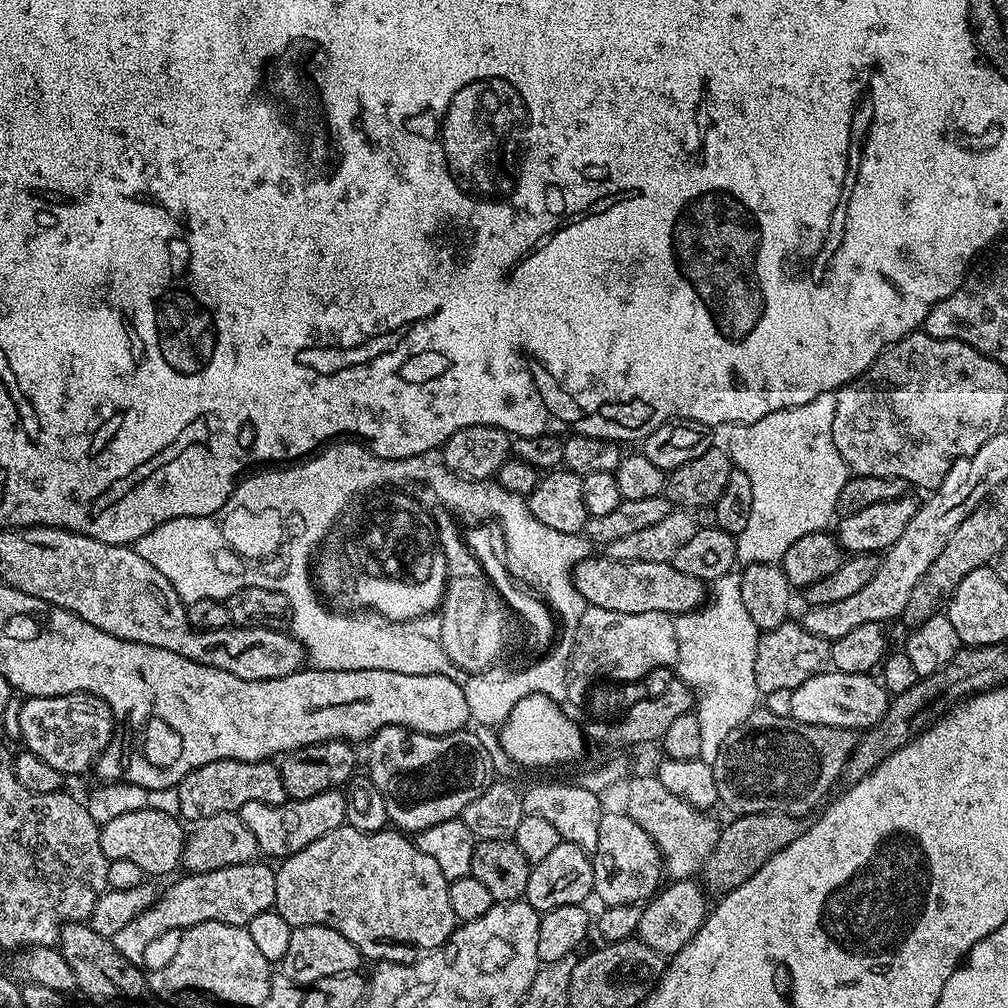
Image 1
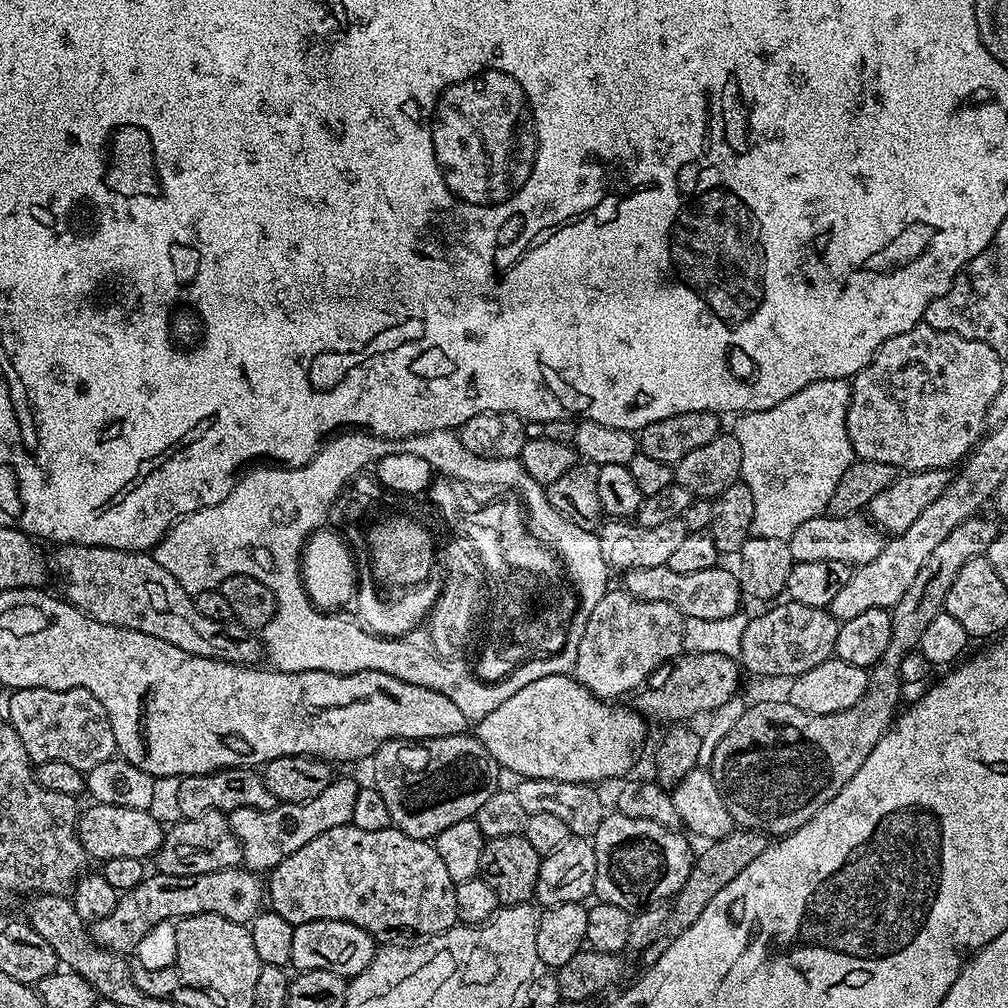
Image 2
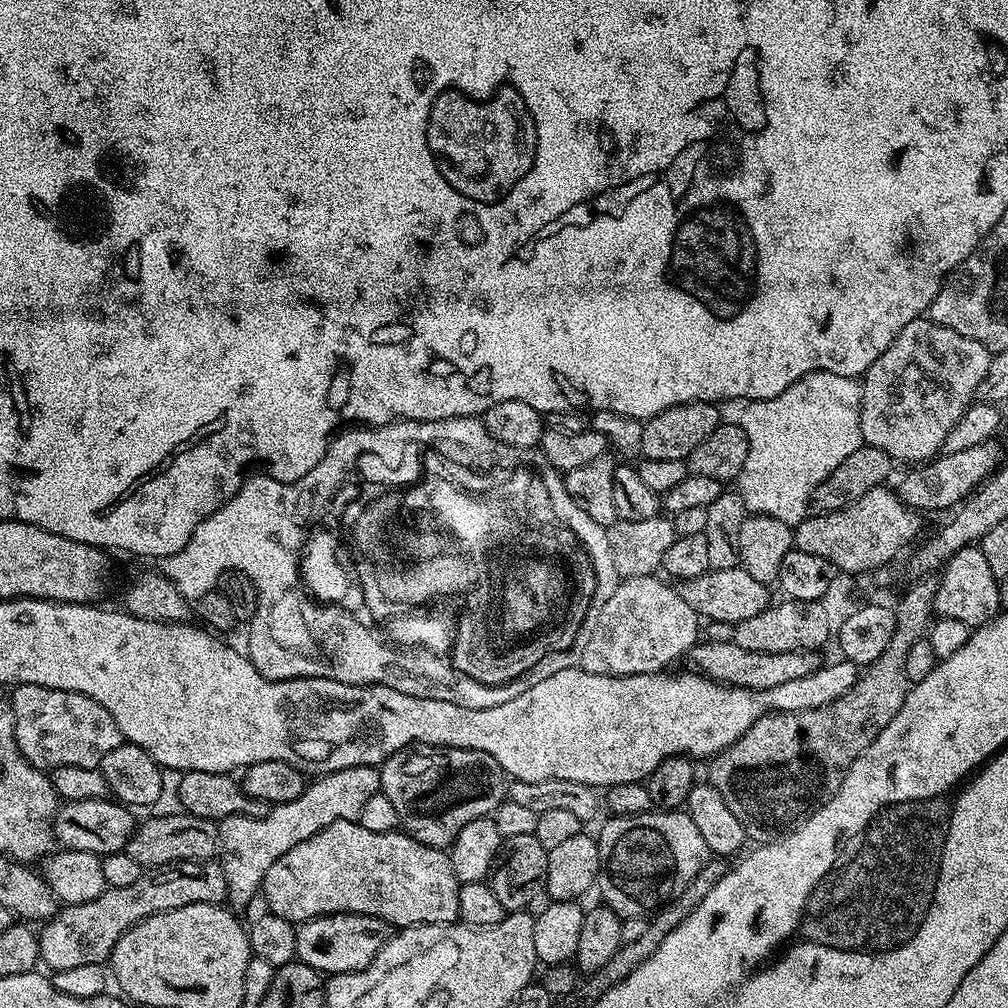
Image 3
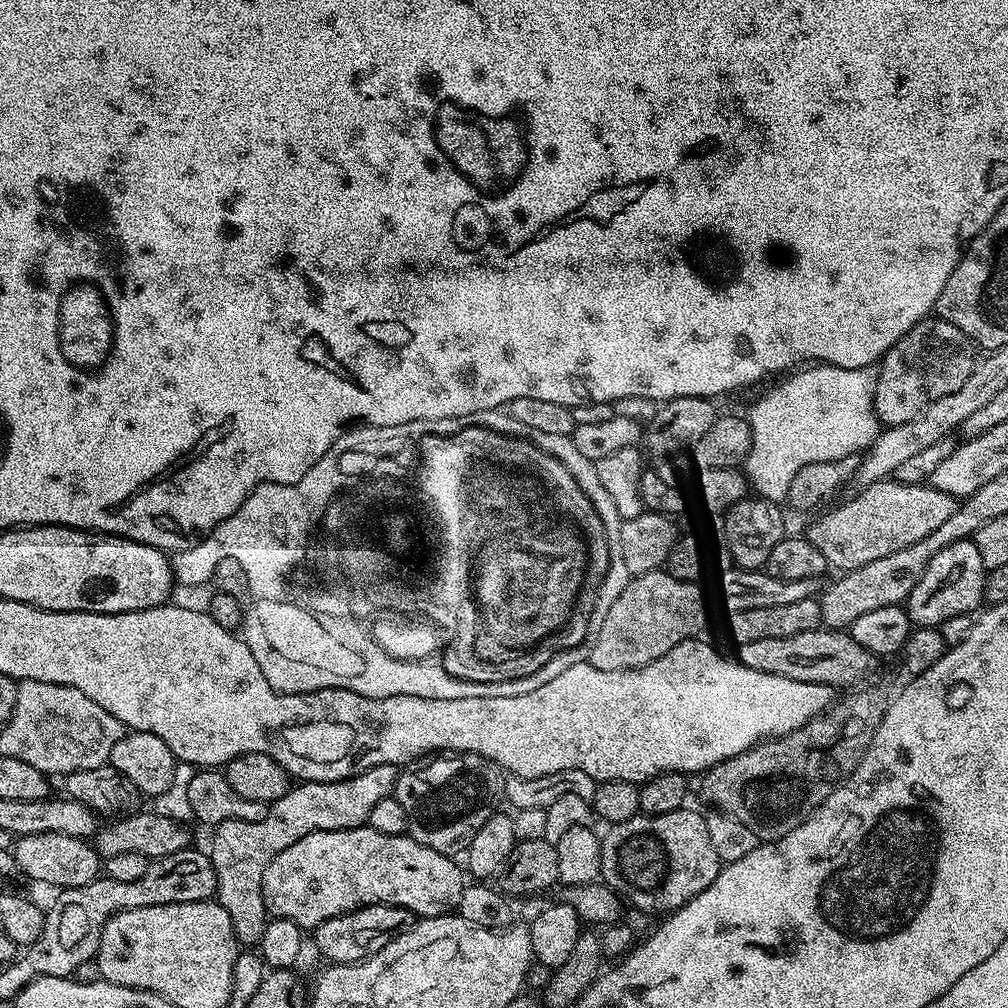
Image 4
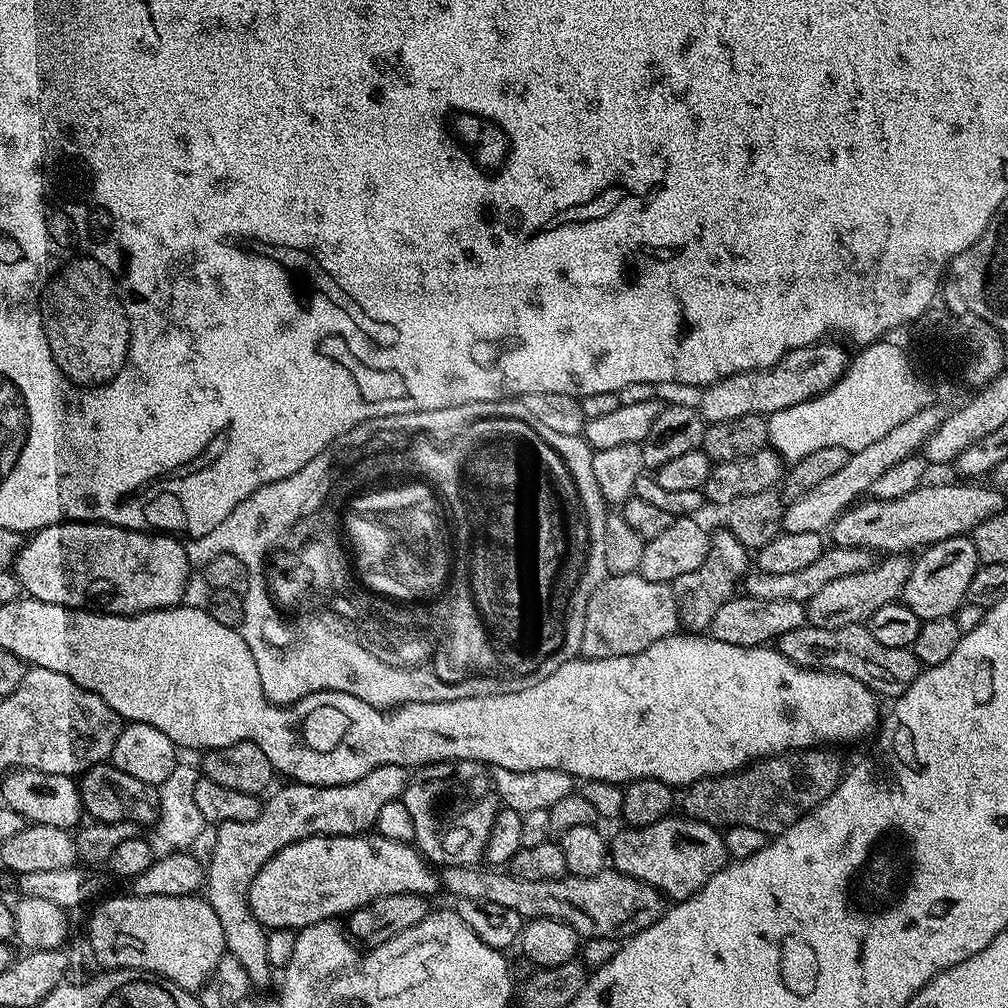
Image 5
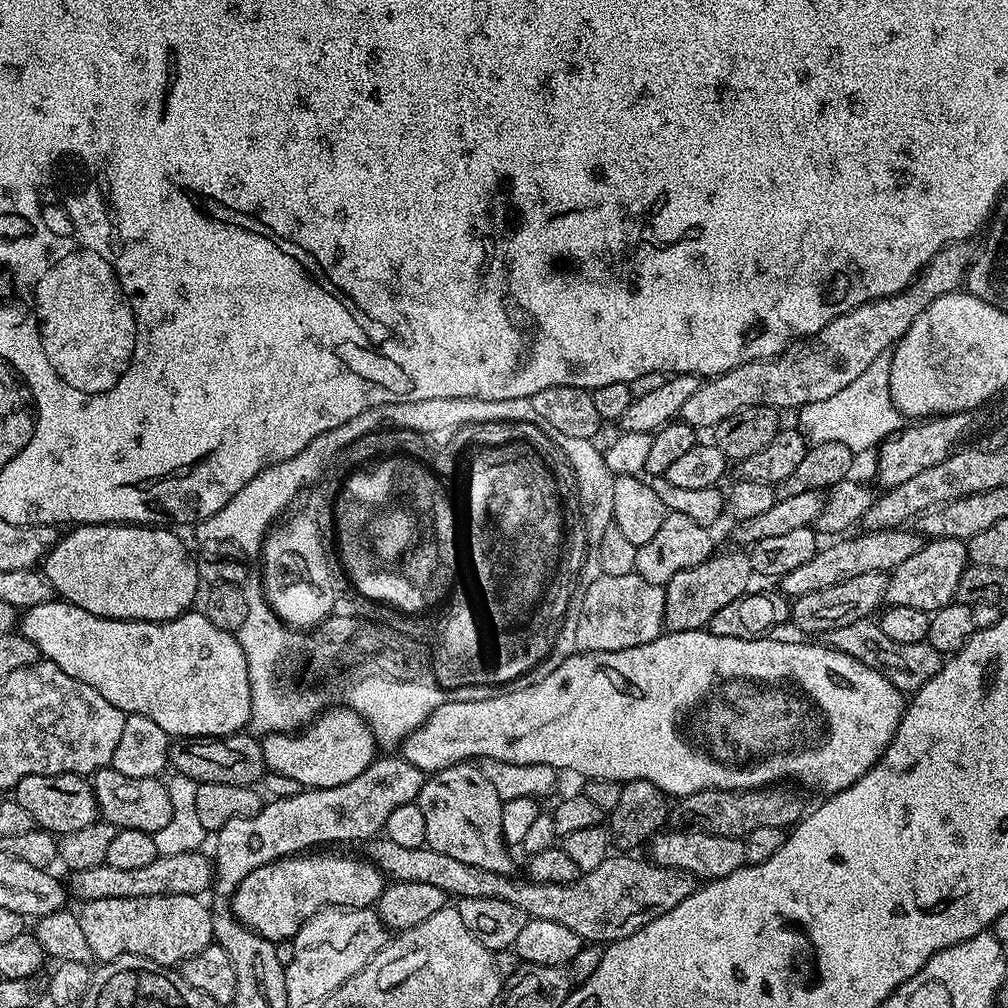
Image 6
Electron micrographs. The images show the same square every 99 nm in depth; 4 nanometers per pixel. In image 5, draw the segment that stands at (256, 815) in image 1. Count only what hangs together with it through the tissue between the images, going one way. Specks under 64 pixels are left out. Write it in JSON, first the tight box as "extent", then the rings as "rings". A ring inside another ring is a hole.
{"extent":[206,764,409,989],"rings":[[[387,764],[370,770],[370,774],[358,778],[358,782],[349,784],[318,786],[288,782],[285,783],[285,788],[277,787],[267,797],[269,800],[263,801],[258,818],[254,818],[254,822],[226,822],[215,829],[216,841],[212,844],[212,857],[206,860],[206,899],[208,905],[214,910],[214,914],[218,914],[218,922],[222,922],[225,949],[234,958],[238,958],[238,962],[242,962],[250,982],[257,989],[266,987],[274,975],[267,953],[269,933],[264,925],[258,922],[258,918],[254,918],[254,910],[250,910],[248,888],[254,882],[258,870],[262,870],[262,866],[266,866],[266,862],[274,858],[274,854],[278,854],[283,848],[299,840],[305,840],[311,836],[359,836],[375,829],[376,819],[382,806],[386,806],[386,802],[401,799],[409,779],[409,769],[397,764]]]}

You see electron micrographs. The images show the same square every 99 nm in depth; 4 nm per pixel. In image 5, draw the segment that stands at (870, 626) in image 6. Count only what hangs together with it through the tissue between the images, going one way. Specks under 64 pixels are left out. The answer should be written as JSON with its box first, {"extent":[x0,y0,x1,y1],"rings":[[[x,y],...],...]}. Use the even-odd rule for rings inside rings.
{"extent":[778,624,922,697],"rings":[[[851,624],[841,628],[805,626],[790,630],[790,634],[780,636],[778,650],[803,668],[850,674],[850,678],[858,678],[858,682],[862,682],[881,697],[901,696],[919,678],[922,671],[921,662],[911,648],[882,646],[882,642],[878,642],[864,624]]]}

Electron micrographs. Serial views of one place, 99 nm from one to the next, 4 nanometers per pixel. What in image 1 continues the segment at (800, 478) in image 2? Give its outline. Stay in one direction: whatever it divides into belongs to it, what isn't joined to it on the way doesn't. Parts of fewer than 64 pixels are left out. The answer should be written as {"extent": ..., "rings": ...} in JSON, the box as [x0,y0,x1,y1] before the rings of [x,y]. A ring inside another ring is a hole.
{"extent":[726,388,850,562],"rings":[[[827,388],[820,390],[818,394],[808,396],[805,400],[800,400],[796,404],[790,406],[782,406],[778,410],[774,410],[770,414],[760,416],[756,420],[746,420],[736,422],[731,425],[732,433],[726,439],[726,446],[732,452],[732,458],[735,467],[738,469],[739,475],[746,478],[746,482],[750,482],[750,490],[752,491],[752,501],[754,502],[754,514],[750,517],[750,527],[747,528],[746,534],[738,542],[738,552],[745,556],[745,561],[756,562],[761,558],[772,558],[775,552],[783,553],[790,546],[790,542],[794,542],[799,535],[818,526],[819,524],[827,524],[837,515],[836,503],[838,502],[838,493],[842,491],[842,485],[846,482],[846,478],[850,474],[848,463],[846,462],[846,454],[842,454],[842,450],[838,446],[838,434],[836,427],[838,426],[838,410],[840,409],[840,389]]]}

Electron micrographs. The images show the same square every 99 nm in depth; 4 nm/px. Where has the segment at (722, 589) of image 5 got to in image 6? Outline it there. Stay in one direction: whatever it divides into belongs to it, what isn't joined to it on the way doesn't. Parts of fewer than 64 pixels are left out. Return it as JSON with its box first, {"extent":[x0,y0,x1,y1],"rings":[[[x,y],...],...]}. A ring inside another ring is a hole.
{"extent":[664,550,754,632],"rings":[[[744,550],[736,551],[740,552],[717,551],[706,562],[702,562],[698,566],[690,566],[690,570],[682,570],[678,574],[674,574],[674,578],[670,578],[670,582],[664,588],[664,597],[666,598],[664,627],[667,631],[698,632],[707,629],[710,618],[714,618],[714,614],[718,614],[718,610],[722,610],[722,606],[734,602],[751,589],[748,587],[751,586],[752,580],[754,581],[754,573],[748,552]]]}

